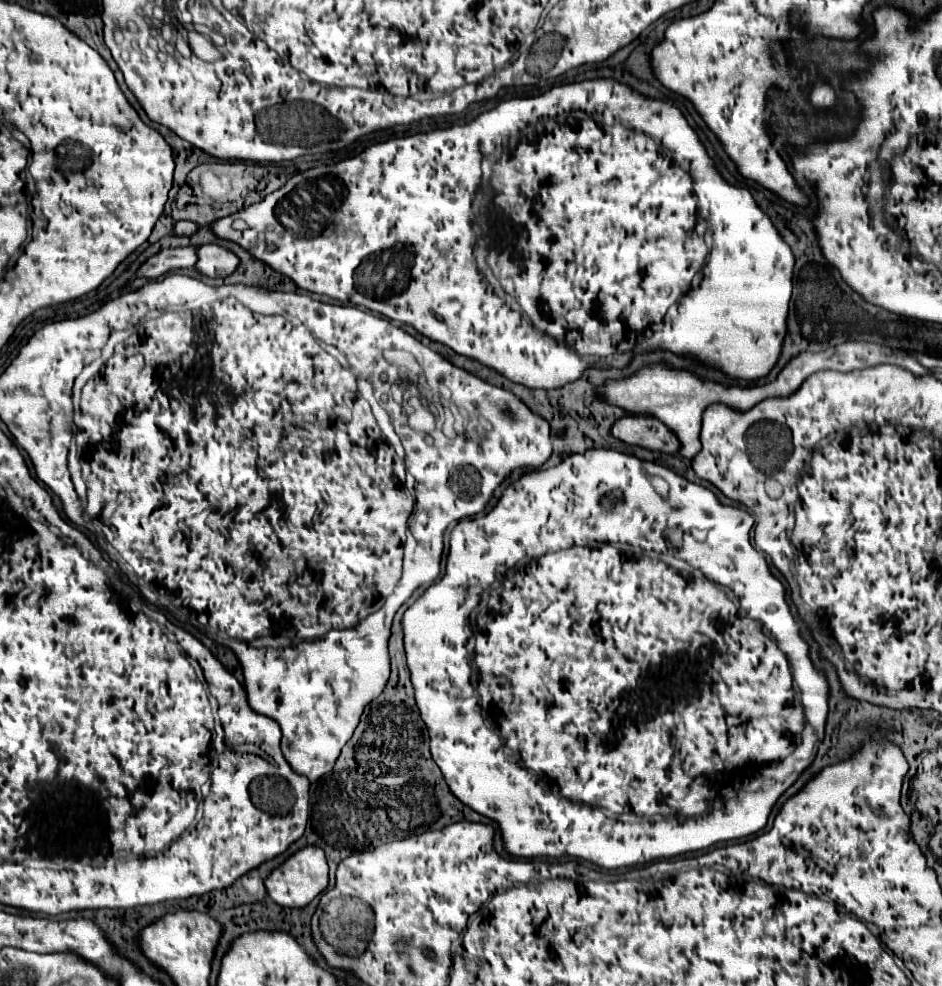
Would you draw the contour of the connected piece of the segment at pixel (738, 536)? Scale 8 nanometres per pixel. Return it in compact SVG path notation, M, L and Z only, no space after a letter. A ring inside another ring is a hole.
M591 448L591 450L587 450L585 454L571 454L571 456L567 456L565 460L561 460L557 466L551 466L551 468L547 468L547 470L537 468L537 470L529 470L529 472L521 474L519 480L515 480L511 486L507 486L507 488L503 490L499 502L495 504L495 508L493 508L491 512L487 512L485 516L483 516L483 514L475 514L475 516L463 518L463 520L459 520L459 522L453 526L451 536L449 536L449 546L451 546L451 548L449 548L449 560L447 560L445 576L443 576L439 582L431 584L431 586L423 592L423 596L421 596L411 608L407 608L407 612L403 614L405 656L407 656L407 666L409 666L409 672L411 672L411 684L413 684L413 690L415 690L415 704L417 704L417 708L419 708L419 712L421 712L421 720L425 722L425 728L427 728L427 732L429 732L429 748L431 748L431 758L433 758L433 762L439 766L439 770L441 770L441 774L443 774L443 778L445 778L445 782L447 782L451 794L453 794L457 800L461 800L465 806L469 806L469 808L475 810L477 814L481 814L481 816L493 820L493 822L499 826L501 838L503 838L503 848L505 848L507 854L517 856L517 858L557 858L557 860L559 860L559 858L575 858L575 860L589 862L589 864L595 864L595 866L605 868L605 870L617 870L617 868L629 868L629 866L649 864L649 862L663 860L663 858L675 858L675 856L681 856L681 854L687 854L687 852L705 850L705 848L709 848L709 846L713 846L713 844L717 844L717 842L747 838L747 836L759 832L759 830L767 824L769 812L771 812L773 804L777 802L775 796L781 796L789 786L787 786L787 782L785 782L785 784L769 784L769 782L767 782L767 784L761 788L761 792L755 792L759 789L759 784L761 784L761 776L752 776L750 770L747 770L745 766L765 766L765 764L771 764L764 767L762 777L770 777L776 781L786 780L795 773L796 769L793 768L793 759L790 761L790 759L783 758L789 756L789 754L795 750L797 738L801 740L801 732L803 732L803 728L805 728L805 719L806 723L814 728L818 738L823 739L829 710L829 685L824 675L825 672L823 672L823 670L815 670L813 664L809 664L809 662L811 662L811 660L809 660L809 644L803 640L801 630L799 630L799 624L797 624L795 616L791 614L791 608L789 608L789 604L787 604L787 600L785 600L785 586L783 586L781 580L775 578L773 572L769 570L769 564L767 564L765 556L763 556L761 552L757 552L757 550L751 546L751 542L749 542L749 532L751 532L753 522L755 522L755 520L753 520L753 516L751 516L747 510L737 508L737 506L727 506L727 504L719 502L719 498L717 498L709 488L705 488L705 486L701 486L701 484L693 484L693 482L689 482L687 478L675 474L673 470L669 470L669 468L665 468L665 466L659 466L659 464L647 462L647 460L639 460L639 458L635 458L635 456L629 456L629 454L623 454L623 452L617 452L617 450L609 450L609 448ZM653 478L663 478L663 480L669 482L669 488L671 488L671 490L669 490L667 498L663 498L661 494L657 494L657 490L655 490L653 482L651 482ZM703 526L707 526L707 534L709 534L709 536L707 536L707 542L705 542L705 544L699 544L699 542L693 540L693 536L689 534L689 530L691 530L691 528L703 528ZM665 528L679 528L679 530L683 530L683 548L673 549L670 546L668 541L662 536L662 532ZM591 540L599 540L599 542L603 542L603 540L627 540L627 542L603 542L603 544L593 542L593 544L591 544ZM665 552L671 553L673 556L680 559L685 557L687 563L691 564L691 566L695 566L695 568L699 568L701 572L707 572L707 576L711 576L711 578L707 578L705 574L703 574L703 578L695 578L695 576L687 576L687 578L685 578L685 576L681 576L679 570L667 566L663 560L656 558L658 557L657 554L663 555ZM491 580L499 580L501 584L499 584L497 588L491 588L491 590L489 590L487 612L479 618L479 624L477 624L481 636L477 636L477 642L475 642L475 648L473 648L473 656L475 656L475 664L477 664L477 672L479 672L479 684L477 684L477 690L473 690L473 686L471 686L472 656L469 654L467 648L465 648L465 644L467 644L467 640L469 640L469 636L471 636L471 628L467 630L467 616L471 616L471 608L475 608L475 606L481 602L481 590L489 588L491 586ZM763 628L767 628L767 632L771 632L771 636L775 636L775 640L777 640L779 646L783 648L785 656L783 656L783 652L779 650L779 646L775 644L775 640L773 640L769 634L763 632ZM793 683L801 692L801 704L803 708L801 708L799 702L795 702ZM741 768L745 768L745 772L749 771L749 773L744 774L745 776L743 776L741 780L741 789L744 785L744 790L753 792L739 792L739 796L737 796L735 802L731 802L731 804L725 802L725 806L723 806L721 810L711 812L713 796L717 794L717 792L715 792L717 786L723 782L723 778L725 778L729 772L743 772ZM623 814L635 814L639 820L635 820L635 822L625 822L625 820L619 818L619 816L623 816ZM653 816L661 816L661 820L665 820L665 818L675 818L675 820L673 820L673 832L661 832L661 820L659 820L659 822L651 822Z

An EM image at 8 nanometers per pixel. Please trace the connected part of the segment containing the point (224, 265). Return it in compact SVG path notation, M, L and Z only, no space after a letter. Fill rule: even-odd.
M205 244L205 246L199 248L197 254L199 254L197 268L203 274L207 274L209 278L213 278L213 276L221 276L221 278L229 276L239 266L239 258L233 252L219 246L219 244Z

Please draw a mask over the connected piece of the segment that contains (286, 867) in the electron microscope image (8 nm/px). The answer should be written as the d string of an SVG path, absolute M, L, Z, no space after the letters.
M305 846L301 850L297 850L293 856L289 856L279 868L275 868L267 880L267 894L269 898L285 908L303 908L307 906L317 894L321 894L327 888L327 860L321 848L317 846Z

